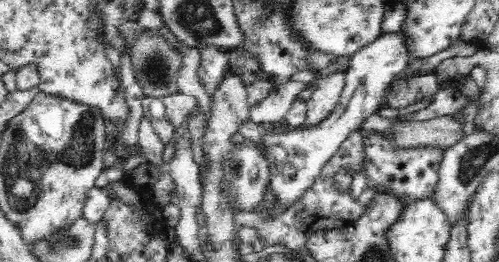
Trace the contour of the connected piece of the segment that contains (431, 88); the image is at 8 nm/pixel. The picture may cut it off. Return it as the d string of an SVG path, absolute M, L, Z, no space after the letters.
M434 73L422 74L407 80L398 80L393 83L393 92L388 101L388 108L398 110L420 102L439 90Z

